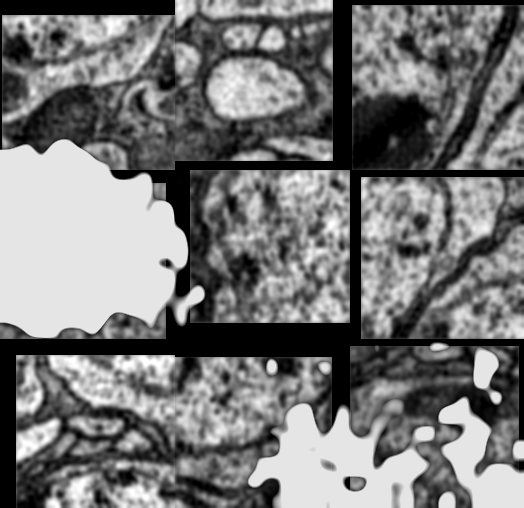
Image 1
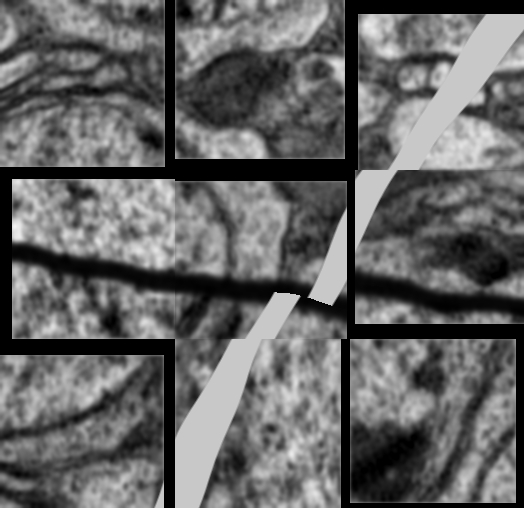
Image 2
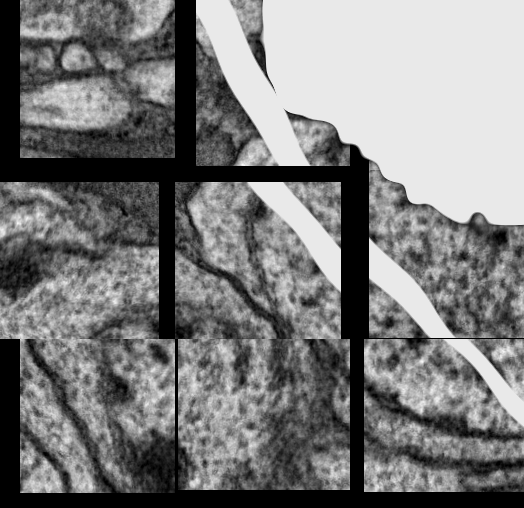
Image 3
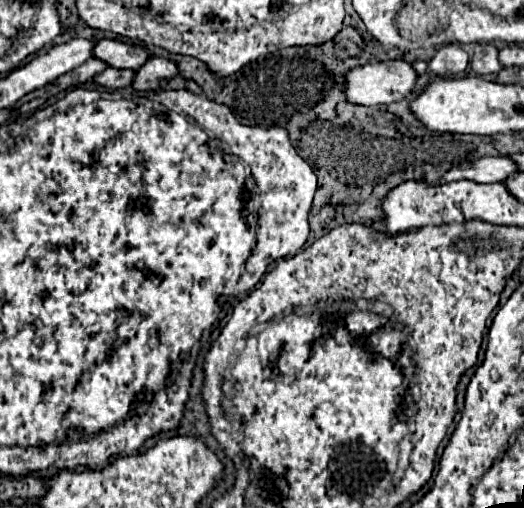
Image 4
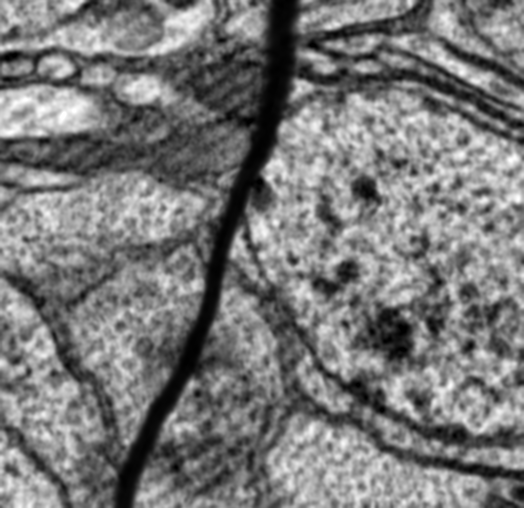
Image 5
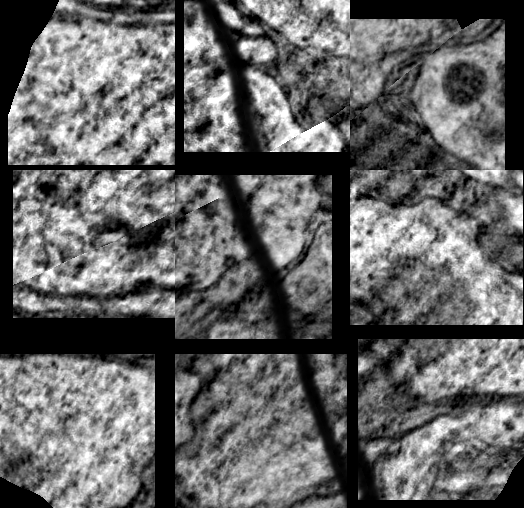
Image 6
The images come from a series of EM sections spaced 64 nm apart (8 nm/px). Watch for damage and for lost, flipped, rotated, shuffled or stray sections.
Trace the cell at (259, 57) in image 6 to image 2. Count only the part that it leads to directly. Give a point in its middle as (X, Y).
(109, 75)

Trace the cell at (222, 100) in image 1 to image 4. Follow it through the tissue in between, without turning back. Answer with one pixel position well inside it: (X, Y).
(451, 106)

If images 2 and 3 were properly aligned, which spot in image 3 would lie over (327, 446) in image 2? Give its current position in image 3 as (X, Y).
(198, 443)

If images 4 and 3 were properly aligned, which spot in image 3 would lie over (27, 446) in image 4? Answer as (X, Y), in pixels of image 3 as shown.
(502, 436)

